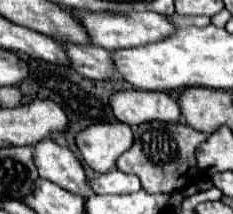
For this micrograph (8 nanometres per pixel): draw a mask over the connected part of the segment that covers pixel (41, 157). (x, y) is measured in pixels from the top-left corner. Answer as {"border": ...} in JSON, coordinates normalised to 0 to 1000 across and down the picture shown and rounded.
{"border":[[[193,645],[159,664],[142,692],[150,692],[150,776],[176,832],[219,841],[227,860],[322,907],[356,916],[399,907],[391,869],[373,860],[348,757],[288,682],[253,682],[227,654]]]}

